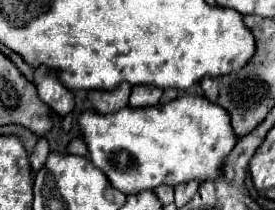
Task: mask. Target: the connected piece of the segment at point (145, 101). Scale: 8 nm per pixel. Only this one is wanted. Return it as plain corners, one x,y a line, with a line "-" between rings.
138,85
138,89
132,89
128,107
142,109
142,107
154,107
160,101
162,91
160,89
146,89
146,85

